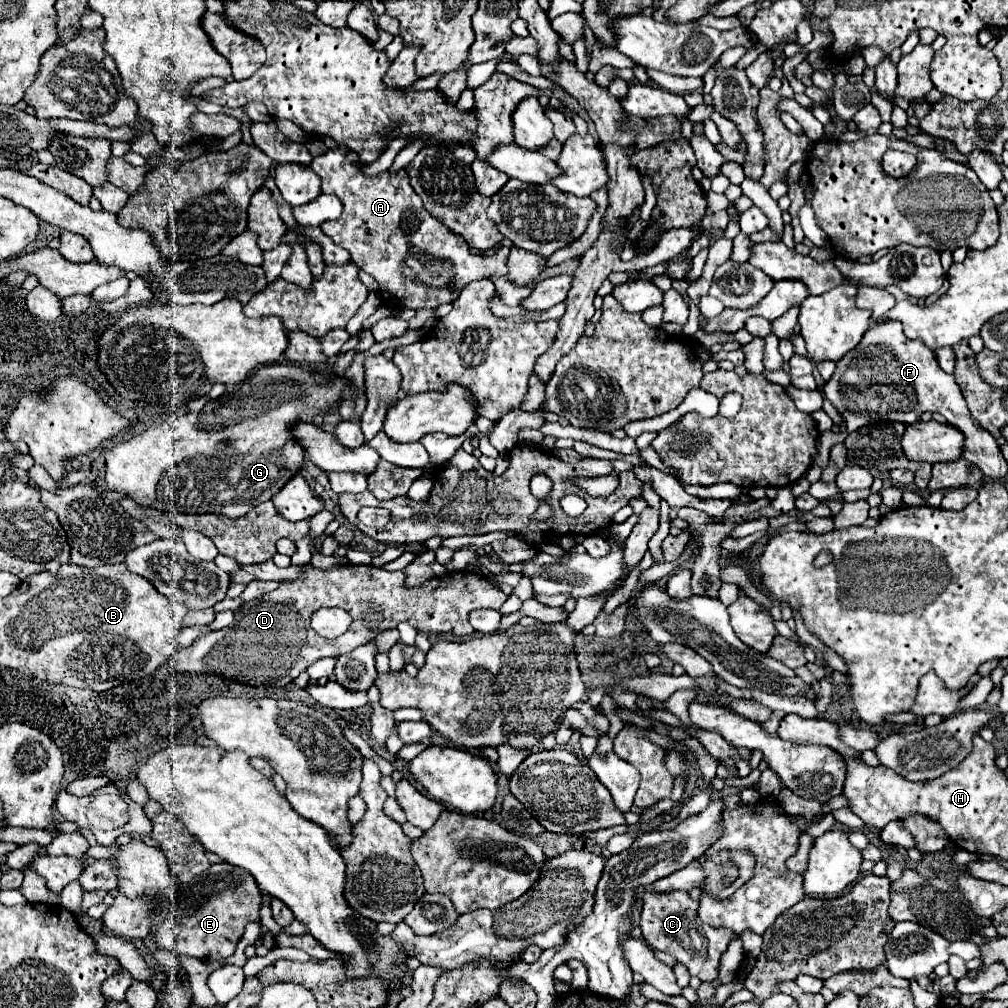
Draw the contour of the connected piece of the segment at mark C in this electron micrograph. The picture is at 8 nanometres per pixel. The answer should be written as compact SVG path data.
M669 891L669 893L645 893L643 895L643 911L641 911L641 931L645 941L659 951L673 955L679 963L683 963L691 975L701 981L715 981L717 967L725 947L733 941L733 931L725 931L725 927L709 927L697 917L699 903L687 899L685 891Z

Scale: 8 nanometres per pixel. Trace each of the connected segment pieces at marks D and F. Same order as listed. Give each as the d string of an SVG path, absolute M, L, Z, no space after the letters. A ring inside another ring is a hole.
M305 565L305 569L299 573L293 581L283 581L275 591L261 595L259 599L253 599L249 603L243 603L235 611L235 619L231 627L225 627L221 631L209 631L201 635L191 647L183 649L179 647L175 655L171 657L171 667L181 673L217 673L223 677L229 677L233 681L255 685L255 687L285 687L295 681L295 677L305 671L311 663L323 657L339 657L347 651L353 651L369 641L373 641L381 631L395 629L399 623L409 621L409 625L427 637L441 637L441 635L457 635L467 637L475 629L469 623L469 611L477 607L485 609L499 609L507 601L507 595L489 583L489 579L483 573L475 571L451 571L441 577L433 577L423 581L417 587L405 585L405 573L403 571L385 571L373 565L337 565L331 569L317 569L313 565ZM323 607L341 607L352 617L351 627L345 635L337 639L325 639L319 637L311 629L311 615L317 609Z
M899 321L873 325L863 335L861 343L849 351L849 355L837 361L837 369L825 383L823 393L843 415L849 433L879 421L911 425L919 421L921 413L937 411L951 427L957 427L965 435L965 451L961 455L963 459L975 463L991 479L1001 479L1007 475L1007 461L1003 459L995 437L969 415L955 377L947 375L939 367L935 353L925 343L921 343L921 339L905 339Z

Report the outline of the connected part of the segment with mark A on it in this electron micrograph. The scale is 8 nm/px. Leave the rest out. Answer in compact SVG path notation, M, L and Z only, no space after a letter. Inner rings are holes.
M335 147L313 159L311 169L323 181L323 193L337 195L343 203L339 221L325 221L321 229L343 249L351 253L351 261L375 277L379 293L387 303L407 309L439 307L455 301L461 287L471 281L489 279L495 287L505 289L509 283L505 259L509 249L503 247L493 257L473 255L461 235L449 231L439 219L433 219L419 195L409 185L405 169L397 173L383 171L369 177L361 171L361 161L347 159L347 147Z

